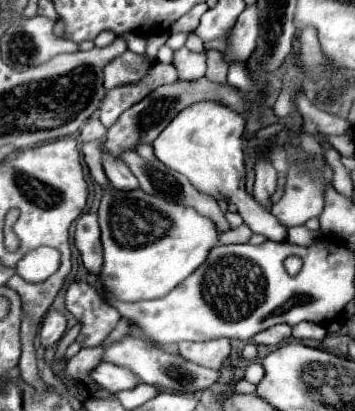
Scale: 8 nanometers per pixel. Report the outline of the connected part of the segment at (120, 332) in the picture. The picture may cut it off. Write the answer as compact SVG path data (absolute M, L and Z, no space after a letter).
M121 319L119 325L113 329L113 333L107 337L107 341L105 341L103 345L107 345L109 341L119 341L119 339L125 337L125 335L129 335L129 321L127 321L127 319Z

